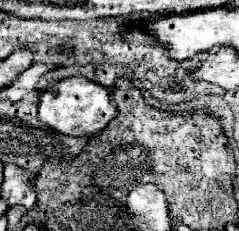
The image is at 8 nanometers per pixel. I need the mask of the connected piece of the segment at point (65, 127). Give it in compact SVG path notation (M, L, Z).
M76 75L76 77L68 77L62 79L54 85L50 85L42 95L40 95L40 103L38 103L38 119L46 125L50 125L52 129L64 133L64 135L94 135L98 131L102 131L114 117L116 117L118 109L114 105L114 101L110 99L110 93L106 87L92 83L90 79Z

